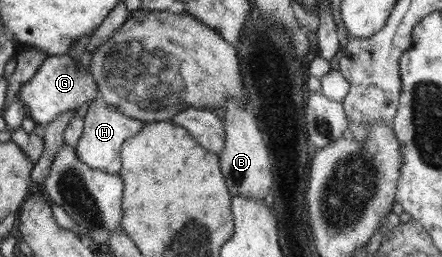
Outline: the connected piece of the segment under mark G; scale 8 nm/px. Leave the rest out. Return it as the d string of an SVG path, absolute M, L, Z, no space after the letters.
M67 53L63 55L46 56L45 61L39 66L37 73L29 82L23 84L17 100L25 102L28 115L31 120L45 125L53 122L57 117L65 113L76 113L84 103L91 102L99 95L96 81L92 78L86 60L74 61Z

